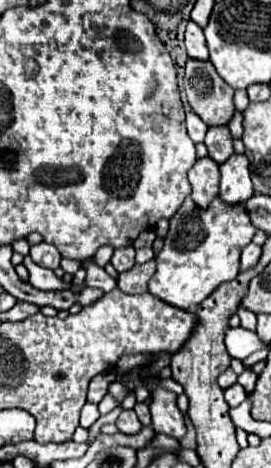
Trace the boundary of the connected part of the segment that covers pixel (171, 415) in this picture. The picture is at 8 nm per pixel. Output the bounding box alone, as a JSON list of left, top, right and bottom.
[149,389,187,439]

